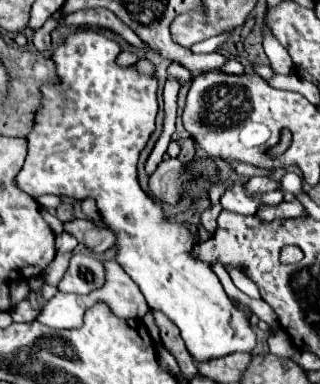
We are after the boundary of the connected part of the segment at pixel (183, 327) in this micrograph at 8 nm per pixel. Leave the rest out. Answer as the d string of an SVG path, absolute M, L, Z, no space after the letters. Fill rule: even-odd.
M78 30L68 36L60 48L54 50L52 60L58 66L60 84L44 86L44 110L36 116L34 130L26 136L28 156L24 168L16 176L16 186L28 196L38 198L44 194L70 196L76 200L94 198L102 220L112 232L116 232L118 252L116 260L124 272L138 284L148 306L170 318L182 332L192 358L202 364L234 352L252 352L256 336L250 328L246 312L238 308L224 292L218 276L206 262L192 258L192 236L182 224L170 224L164 218L162 206L152 202L140 188L136 178L136 162L140 150L146 146L154 132L154 120L158 114L156 102L156 76L142 76L132 68L118 68L116 56L120 46L96 30Z

